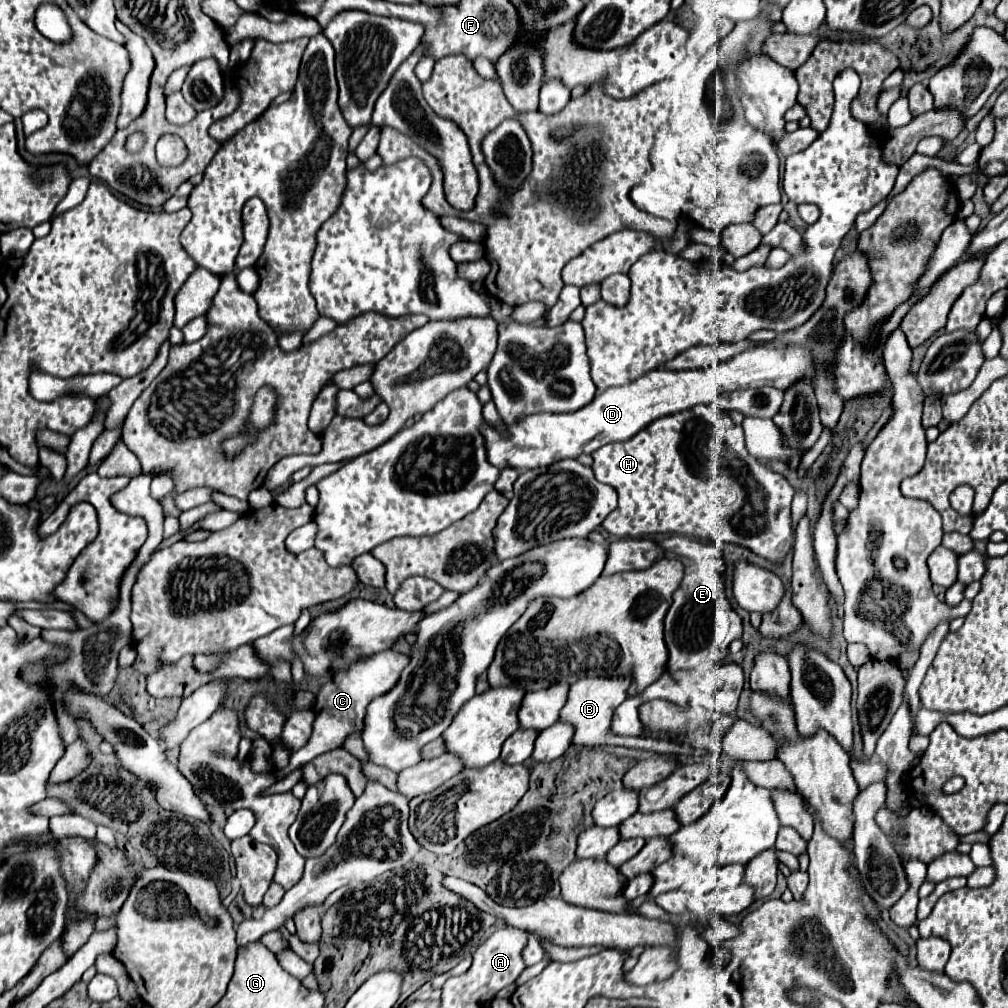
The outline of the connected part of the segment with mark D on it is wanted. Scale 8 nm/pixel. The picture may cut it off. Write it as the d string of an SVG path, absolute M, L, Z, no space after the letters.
M758 347L752 351L738 353L730 361L698 371L656 369L646 373L638 381L632 381L630 385L598 393L594 401L586 405L582 411L578 409L578 413L564 413L564 415L542 413L524 417L524 421L518 421L518 425L508 425L510 439L504 439L496 429L484 425L486 449L490 463L498 469L514 467L526 471L534 467L546 467L560 459L576 459L580 453L592 453L594 449L606 443L626 441L634 437L638 431L642 431L646 425L656 421L658 417L686 411L702 403L710 403L720 393L762 385L770 385L784 391L786 385L792 385L800 377L812 377L810 355L802 347L786 347L786 349Z

